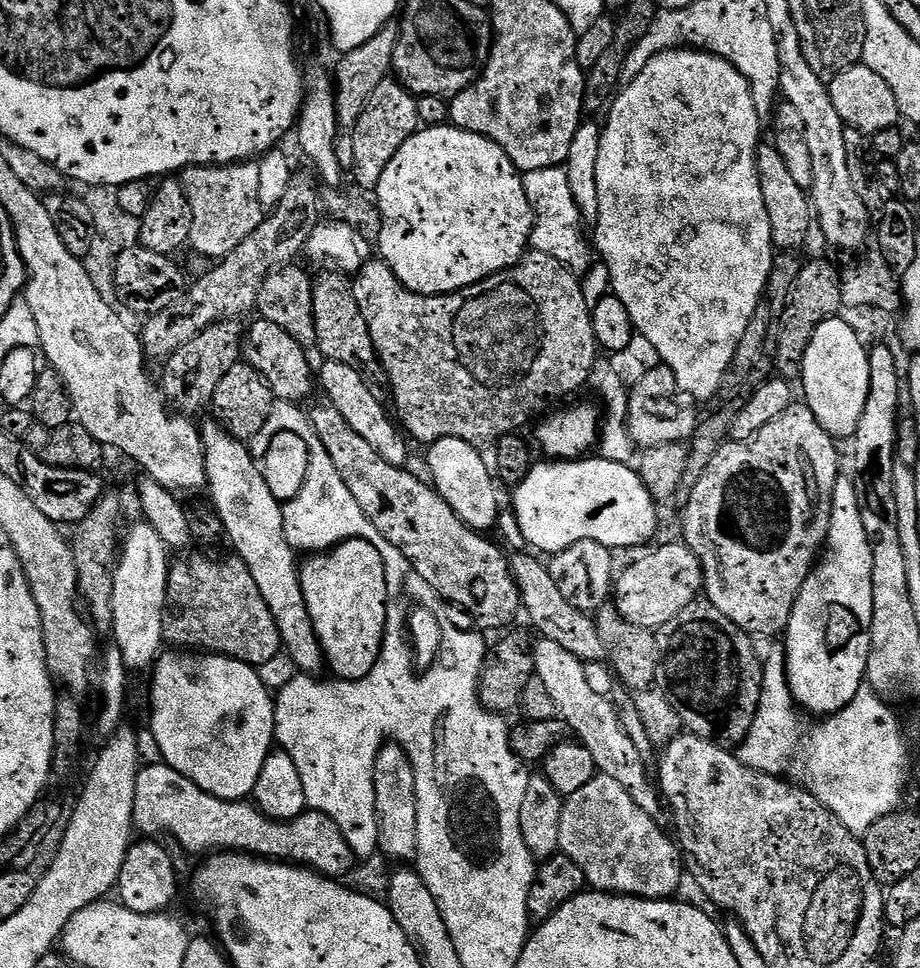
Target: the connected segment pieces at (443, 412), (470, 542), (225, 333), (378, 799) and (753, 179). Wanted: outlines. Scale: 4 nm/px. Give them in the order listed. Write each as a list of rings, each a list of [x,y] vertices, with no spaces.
[[[535,250],[529,251],[513,268],[495,272],[493,276],[487,276],[482,282],[466,286],[461,292],[447,292],[441,296],[423,296],[417,292],[411,292],[383,260],[368,258],[363,261],[360,271],[355,273],[352,289],[354,298],[358,298],[358,310],[362,310],[362,318],[366,318],[366,326],[370,326],[370,338],[374,338],[376,354],[384,366],[387,387],[392,387],[393,405],[391,404],[391,407],[394,409],[395,419],[399,427],[413,441],[414,439],[421,440],[424,446],[430,446],[442,438],[462,438],[462,442],[470,442],[477,446],[495,445],[496,441],[505,436],[507,432],[520,430],[523,424],[530,423],[532,419],[535,421],[541,414],[547,413],[549,409],[556,406],[551,406],[551,404],[558,403],[563,396],[578,391],[583,384],[585,387],[591,381],[592,369],[598,363],[598,357],[596,357],[598,345],[592,325],[592,309],[584,297],[581,277],[575,276],[560,261],[560,258],[550,254],[542,254]]]
[[[321,402],[316,409],[311,409],[310,419],[322,446],[326,446],[326,454],[330,454],[330,462],[334,462],[334,470],[342,474],[346,490],[354,494],[354,502],[362,506],[362,514],[370,518],[374,530],[378,530],[378,534],[382,534],[382,538],[386,538],[390,546],[394,546],[408,559],[412,572],[420,575],[442,599],[457,604],[464,612],[469,612],[477,629],[507,629],[507,624],[515,618],[516,611],[521,611],[522,605],[520,591],[512,577],[512,565],[509,557],[504,557],[505,549],[500,544],[501,549],[498,545],[491,544],[487,535],[466,526],[466,522],[462,522],[462,518],[458,518],[458,514],[450,510],[450,502],[438,495],[427,479],[419,480],[414,473],[404,472],[408,470],[401,465],[386,462],[386,458],[382,458],[382,454],[378,454],[374,446],[366,442],[366,438],[361,438],[359,434],[354,434],[354,430],[350,430],[346,418],[338,414],[333,404]]]
[[[239,319],[219,320],[217,324],[212,324],[194,338],[190,338],[186,346],[182,346],[174,355],[163,361],[162,391],[173,412],[192,418],[195,417],[195,412],[211,405],[214,390],[218,390],[218,382],[222,382],[226,374],[230,374],[235,364],[241,363],[245,331],[245,325]]]
[[[388,742],[374,763],[374,805],[377,807],[379,851],[396,862],[415,861],[418,850],[418,798],[414,766],[399,743]]]
[[[683,46],[672,48],[668,52],[656,52],[641,66],[640,73],[627,84],[628,81],[617,91],[610,107],[607,109],[606,117],[608,116],[608,125],[606,123],[603,125],[600,134],[600,145],[598,146],[598,214],[600,215],[600,219],[595,225],[595,228],[597,228],[594,248],[595,251],[596,248],[600,251],[599,259],[610,270],[610,278],[612,279],[611,295],[617,296],[622,302],[622,306],[626,306],[626,310],[630,310],[633,329],[635,329],[639,336],[648,339],[654,345],[654,350],[658,350],[663,367],[674,370],[674,378],[678,378],[678,386],[682,386],[682,390],[686,390],[686,394],[690,394],[698,402],[712,400],[716,396],[716,391],[723,386],[724,380],[726,381],[728,367],[734,358],[734,350],[738,350],[738,342],[742,338],[742,334],[746,334],[746,326],[750,326],[750,318],[754,318],[757,308],[761,307],[762,301],[765,299],[765,288],[774,257],[772,231],[770,230],[770,214],[766,210],[766,202],[762,202],[762,186],[760,185],[760,175],[758,174],[758,166],[756,165],[756,149],[762,143],[762,137],[760,137],[762,118],[754,106],[754,98],[752,97],[752,91],[748,85],[747,78],[730,62],[718,58],[712,52],[702,52],[695,48],[685,48]]]

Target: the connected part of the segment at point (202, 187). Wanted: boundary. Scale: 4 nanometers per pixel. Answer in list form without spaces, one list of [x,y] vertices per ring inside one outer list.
[[[237,162],[215,166],[193,166],[179,173],[178,179],[189,200],[193,215],[188,244],[200,256],[223,258],[230,254],[266,218],[260,201],[260,165],[256,162]]]

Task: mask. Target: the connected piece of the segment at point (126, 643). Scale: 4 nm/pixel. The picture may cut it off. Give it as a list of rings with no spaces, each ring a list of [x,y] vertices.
[[[147,522],[134,525],[125,535],[120,557],[117,563],[114,582],[114,598],[112,599],[112,630],[116,636],[115,647],[124,656],[125,665],[129,669],[144,668],[153,663],[161,655],[164,639],[164,608],[168,604],[168,570],[170,567],[170,550],[161,535]]]

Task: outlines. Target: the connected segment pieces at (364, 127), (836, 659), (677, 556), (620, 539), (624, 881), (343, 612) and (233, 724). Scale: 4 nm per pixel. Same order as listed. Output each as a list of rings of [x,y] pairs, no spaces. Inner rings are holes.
[[[395,79],[383,80],[374,90],[370,102],[366,102],[366,110],[362,110],[362,118],[358,118],[356,125],[350,129],[354,140],[354,164],[350,169],[350,176],[356,179],[355,187],[359,191],[375,193],[378,182],[382,182],[382,174],[394,154],[409,140],[421,127],[418,118],[418,106],[416,97],[407,92]]]
[[[841,478],[834,486],[834,498],[832,499],[832,517],[830,518],[830,530],[826,547],[822,552],[822,559],[813,567],[812,573],[806,578],[798,598],[794,602],[792,617],[786,629],[786,655],[788,657],[788,685],[792,691],[792,699],[805,713],[813,712],[816,718],[827,718],[836,715],[843,710],[858,694],[860,688],[865,687],[868,675],[868,655],[872,645],[872,555],[870,554],[870,542],[866,534],[866,526],[862,526],[862,510],[858,510],[858,494],[856,485],[851,479]]]
[[[683,542],[664,544],[661,548],[653,547],[652,553],[647,555],[642,562],[637,562],[634,566],[619,573],[614,584],[614,606],[618,610],[618,614],[622,614],[622,618],[626,618],[626,622],[630,622],[634,626],[658,630],[662,626],[666,626],[666,622],[670,622],[670,618],[678,618],[678,614],[682,614],[682,610],[686,610],[686,606],[695,604],[701,595],[703,586],[704,571],[700,560],[689,550],[687,544]]]
[[[577,458],[533,463],[530,474],[515,485],[511,511],[515,513],[518,526],[529,549],[537,553],[555,554],[574,546],[574,542],[593,540],[607,548],[638,547],[647,545],[656,532],[657,501],[646,490],[639,471],[635,467],[599,458]]]
[[[598,774],[590,782],[586,782],[586,786],[582,786],[582,790],[578,790],[575,794],[570,794],[564,801],[564,809],[562,810],[562,827],[558,833],[560,852],[566,858],[572,859],[572,861],[582,869],[584,883],[589,889],[597,892],[610,892],[613,896],[637,896],[643,900],[666,900],[677,895],[676,891],[679,890],[680,883],[682,883],[683,880],[686,880],[686,869],[677,841],[673,839],[669,833],[668,837],[667,834],[656,825],[656,823],[658,823],[657,817],[646,814],[646,810],[642,810],[642,806],[638,806],[634,802],[634,798],[630,798],[630,794],[626,794],[626,790],[622,790],[621,784],[614,782],[614,778]]]
[[[345,542],[305,560],[300,564],[300,585],[327,667],[332,667],[333,677],[340,680],[366,678],[377,668],[388,621],[390,589],[382,554],[367,542]]]
[[[168,651],[155,661],[156,673],[152,676],[152,736],[160,751],[159,759],[178,770],[178,774],[190,778],[190,782],[202,786],[206,794],[214,794],[214,798],[248,800],[268,753],[274,748],[276,706],[273,693],[251,664],[219,654]]]

